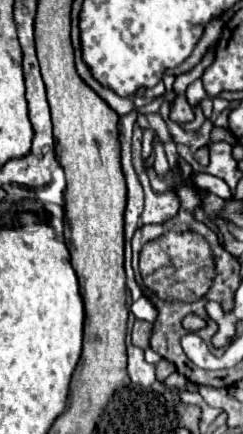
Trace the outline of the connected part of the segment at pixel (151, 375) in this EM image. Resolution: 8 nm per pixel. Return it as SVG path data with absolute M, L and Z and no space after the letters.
M128 317L127 322L127 371L130 380L134 386L139 386L142 389L148 389L156 380L155 366L144 362L144 350L140 350L138 346L134 346L131 340L131 331L136 317Z

